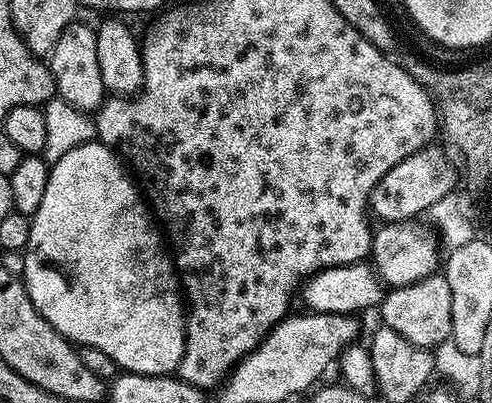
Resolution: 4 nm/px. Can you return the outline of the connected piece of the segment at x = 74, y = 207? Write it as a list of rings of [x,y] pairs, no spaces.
[[[96,141],[69,149],[65,157],[50,164],[50,169],[45,197],[37,213],[30,216],[31,232],[21,276],[37,313],[71,344],[101,349],[124,372],[132,375],[178,372],[187,340],[185,295],[172,252],[124,160],[112,148]]]

